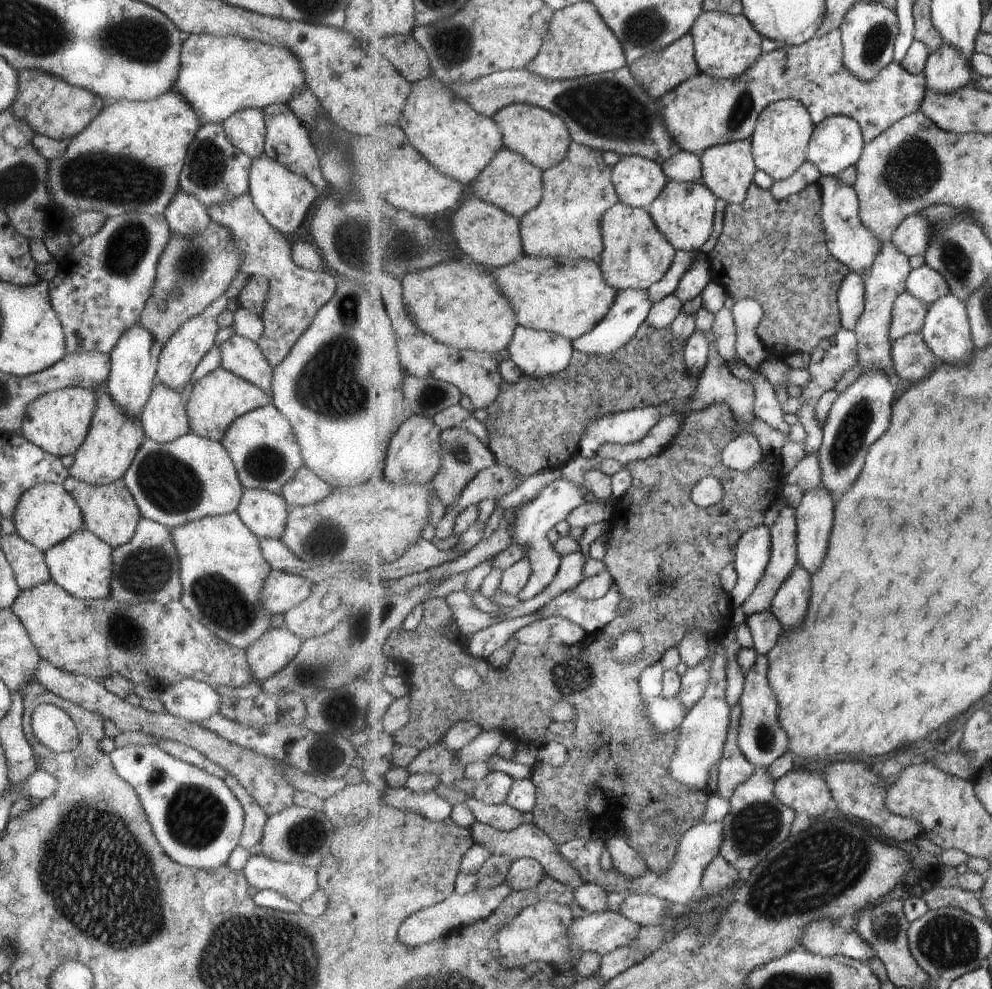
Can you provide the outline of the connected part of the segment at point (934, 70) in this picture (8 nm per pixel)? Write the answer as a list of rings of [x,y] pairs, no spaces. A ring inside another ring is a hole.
[[[943,43],[941,48],[929,55],[928,63],[923,73],[927,80],[926,86],[940,93],[960,91],[967,86],[971,86],[974,80],[974,72],[966,56],[959,49],[947,43]]]

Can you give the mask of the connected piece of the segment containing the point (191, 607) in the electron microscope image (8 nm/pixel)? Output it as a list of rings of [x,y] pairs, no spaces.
[[[236,511],[228,512],[220,515],[204,516],[200,519],[195,519],[183,524],[171,527],[170,537],[173,541],[175,550],[178,552],[179,565],[179,580],[181,585],[181,592],[179,604],[185,607],[194,619],[197,619],[210,633],[213,633],[218,639],[224,640],[227,644],[244,649],[249,646],[258,636],[261,636],[267,629],[271,628],[270,618],[274,615],[267,612],[258,602],[258,592],[264,583],[267,573],[271,570],[267,561],[262,557],[259,538],[257,538],[244,524],[241,522]]]

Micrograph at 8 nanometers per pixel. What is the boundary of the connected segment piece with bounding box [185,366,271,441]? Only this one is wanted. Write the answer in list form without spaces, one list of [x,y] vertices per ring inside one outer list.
[[[219,366],[197,380],[192,386],[190,397],[185,404],[188,427],[190,432],[198,437],[219,441],[234,418],[261,405],[269,404],[271,404],[271,395]]]

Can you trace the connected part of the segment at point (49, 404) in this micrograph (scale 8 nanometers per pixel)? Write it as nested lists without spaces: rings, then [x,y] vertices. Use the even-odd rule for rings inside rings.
[[[67,387],[43,393],[29,401],[28,406],[25,407],[19,433],[50,455],[73,456],[76,448],[79,448],[85,438],[95,403],[94,392],[83,387]]]

